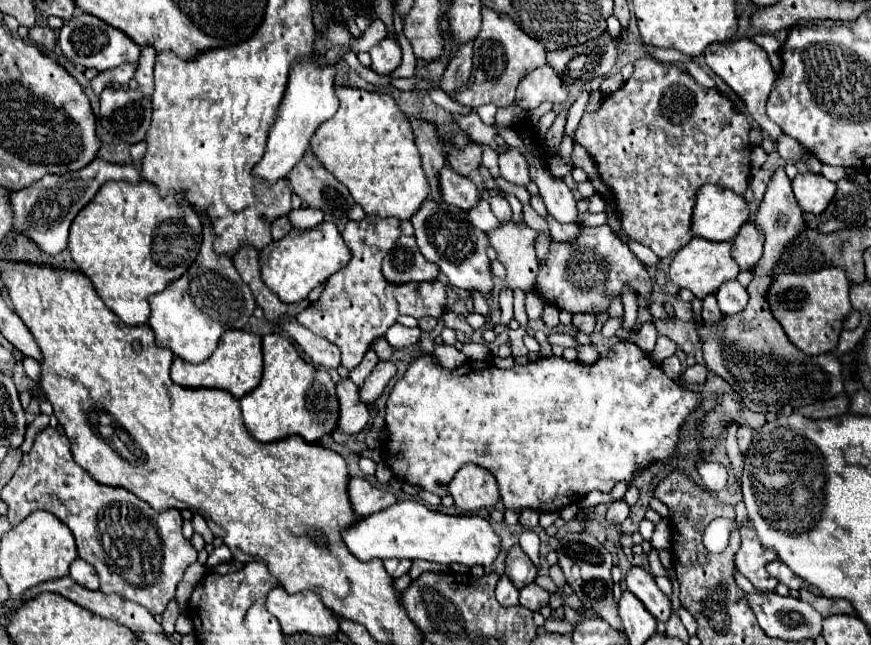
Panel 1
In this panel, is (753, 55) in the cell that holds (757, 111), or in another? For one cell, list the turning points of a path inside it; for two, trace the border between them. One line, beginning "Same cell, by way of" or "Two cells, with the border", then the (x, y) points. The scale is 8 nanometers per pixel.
Same cell, by way of (760, 94), (761, 62)

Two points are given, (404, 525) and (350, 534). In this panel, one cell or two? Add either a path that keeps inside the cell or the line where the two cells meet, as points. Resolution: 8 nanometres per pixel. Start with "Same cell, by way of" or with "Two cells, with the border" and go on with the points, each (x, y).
Same cell, by way of (408, 528)

